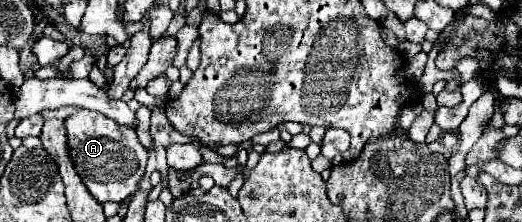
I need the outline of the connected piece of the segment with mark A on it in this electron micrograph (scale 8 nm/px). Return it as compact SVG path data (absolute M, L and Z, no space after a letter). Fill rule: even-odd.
M81 107L77 113L73 113L73 117L69 117L69 121L65 121L65 129L73 167L77 169L83 185L99 203L123 201L137 191L137 183L143 177L147 165L147 149L139 143L135 129L117 125L113 119ZM131 161L135 161L137 167L133 167Z

